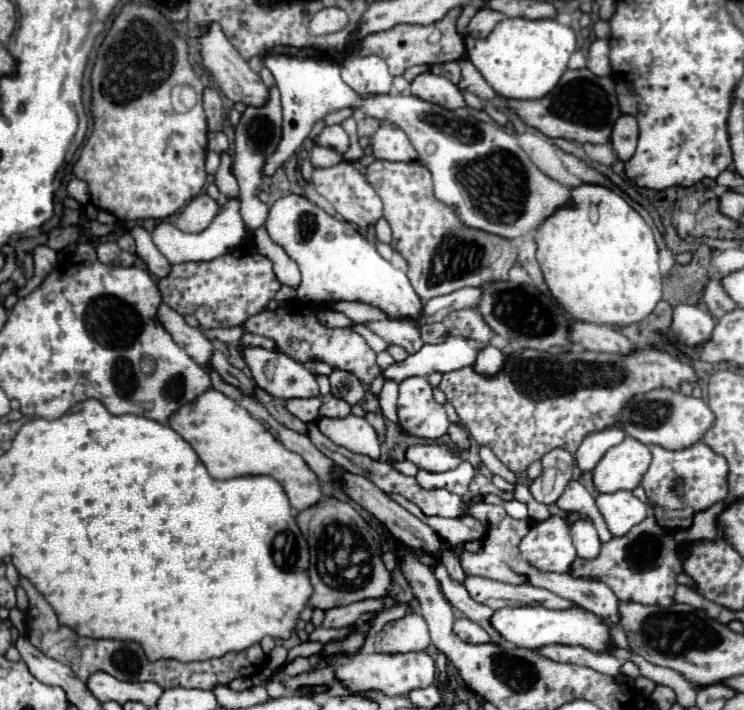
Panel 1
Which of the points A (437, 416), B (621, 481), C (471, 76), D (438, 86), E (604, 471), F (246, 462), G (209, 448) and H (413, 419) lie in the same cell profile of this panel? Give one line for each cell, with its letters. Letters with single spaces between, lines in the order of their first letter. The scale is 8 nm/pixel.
A H
B E
C
D
F G

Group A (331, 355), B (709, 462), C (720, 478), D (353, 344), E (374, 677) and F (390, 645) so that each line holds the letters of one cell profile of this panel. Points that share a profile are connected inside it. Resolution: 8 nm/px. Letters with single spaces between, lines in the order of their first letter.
A D
B C
E
F

